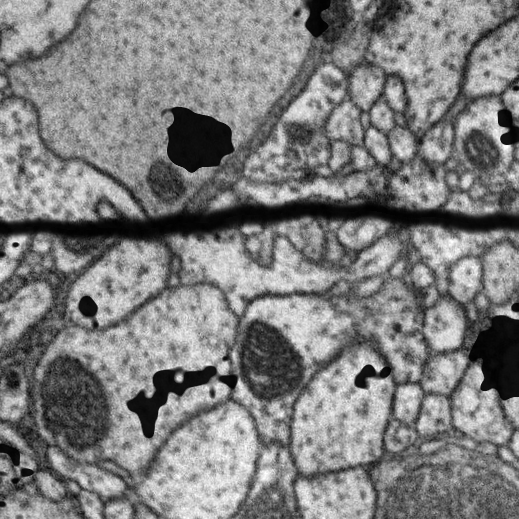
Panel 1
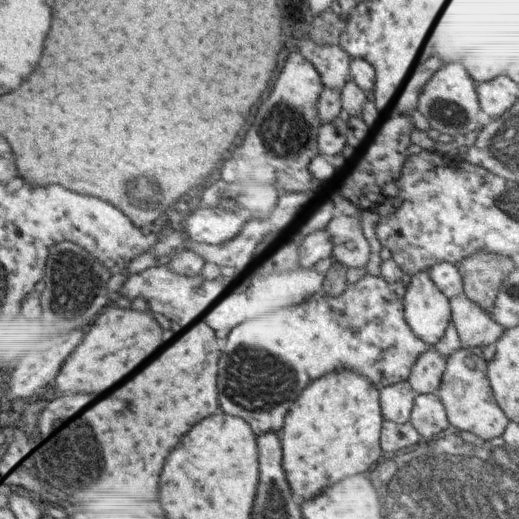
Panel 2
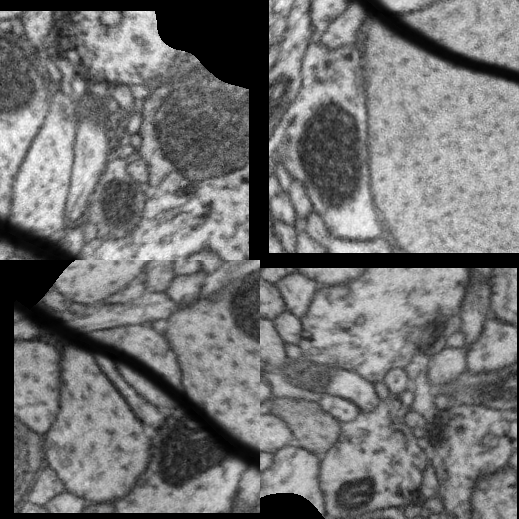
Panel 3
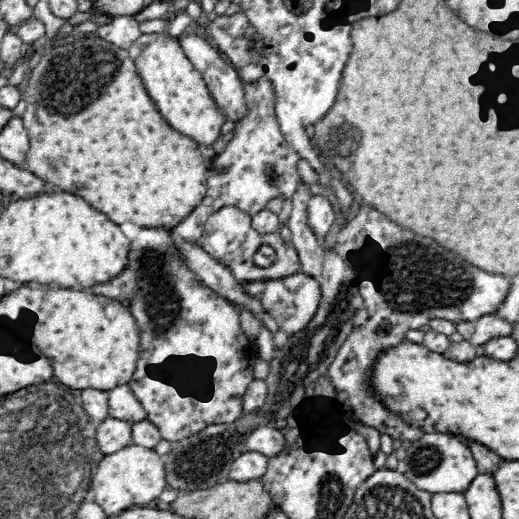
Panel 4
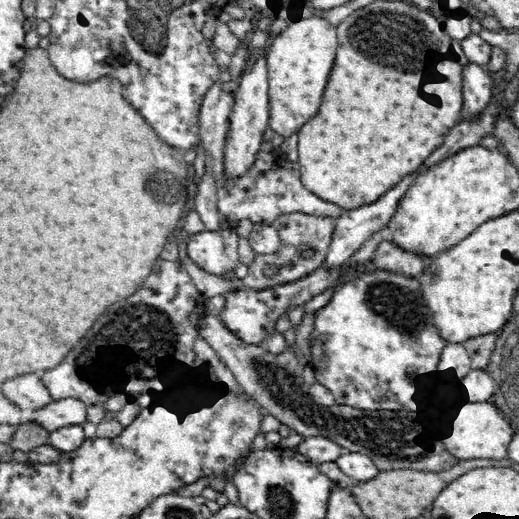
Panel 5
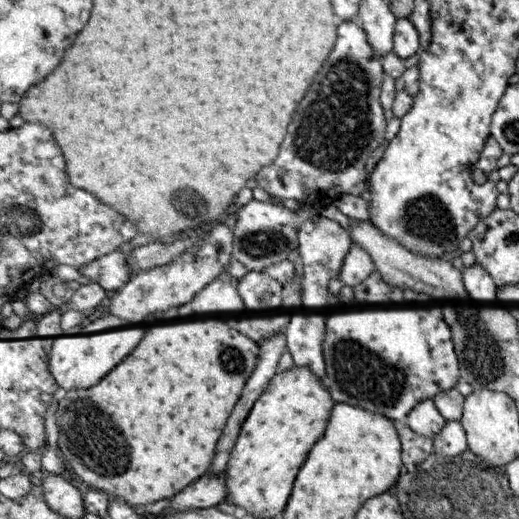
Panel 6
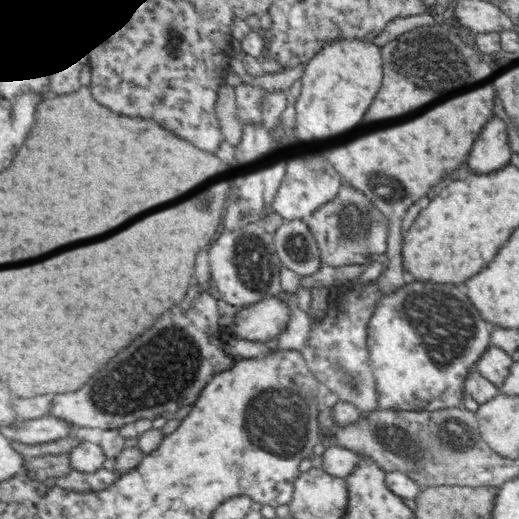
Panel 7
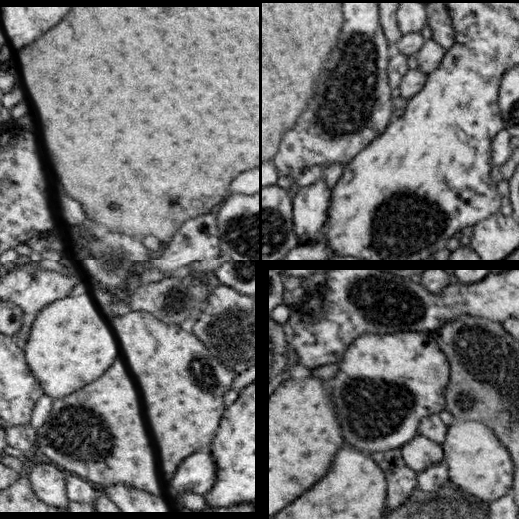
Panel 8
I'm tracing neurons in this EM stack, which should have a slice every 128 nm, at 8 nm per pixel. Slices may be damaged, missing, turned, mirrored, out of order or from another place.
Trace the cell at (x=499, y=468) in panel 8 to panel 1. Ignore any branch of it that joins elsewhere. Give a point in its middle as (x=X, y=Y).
(x=476, y=404)

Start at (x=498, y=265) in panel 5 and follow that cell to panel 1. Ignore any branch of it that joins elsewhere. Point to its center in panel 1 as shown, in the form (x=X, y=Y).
(x=343, y=424)

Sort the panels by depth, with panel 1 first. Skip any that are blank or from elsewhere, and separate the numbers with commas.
1, 2, 3, 4, 5, 6, 7, 8

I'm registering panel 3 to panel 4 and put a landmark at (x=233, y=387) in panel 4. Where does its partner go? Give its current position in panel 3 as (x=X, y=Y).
(x=388, y=355)

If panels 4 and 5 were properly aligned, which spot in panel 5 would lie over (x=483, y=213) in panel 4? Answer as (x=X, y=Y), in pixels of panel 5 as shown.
(x=48, y=298)

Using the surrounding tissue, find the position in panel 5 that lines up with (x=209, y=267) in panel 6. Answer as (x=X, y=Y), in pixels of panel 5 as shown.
(x=233, y=196)

